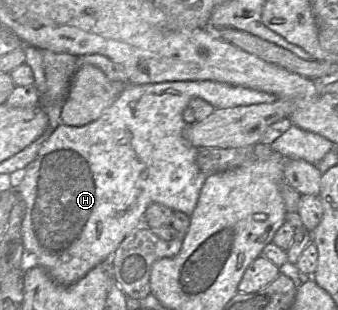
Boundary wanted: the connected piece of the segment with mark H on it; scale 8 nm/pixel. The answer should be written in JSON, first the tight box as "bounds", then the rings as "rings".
{"bounds":[16,54,278,286],"rings":[[[100,54],[78,56],[77,69],[85,64],[99,68],[110,81],[123,82],[125,89],[97,120],[80,127],[61,123],[42,144],[36,159],[25,168],[25,176],[16,188],[17,196],[25,205],[21,233],[27,260],[44,268],[54,281],[64,286],[74,284],[92,268],[110,260],[132,231],[146,226],[145,212],[150,204],[159,203],[192,215],[207,178],[196,162],[199,149],[184,137],[187,124],[183,112],[193,98],[201,98],[215,109],[271,103],[278,99],[263,91],[211,80],[131,84],[119,64]]]}

